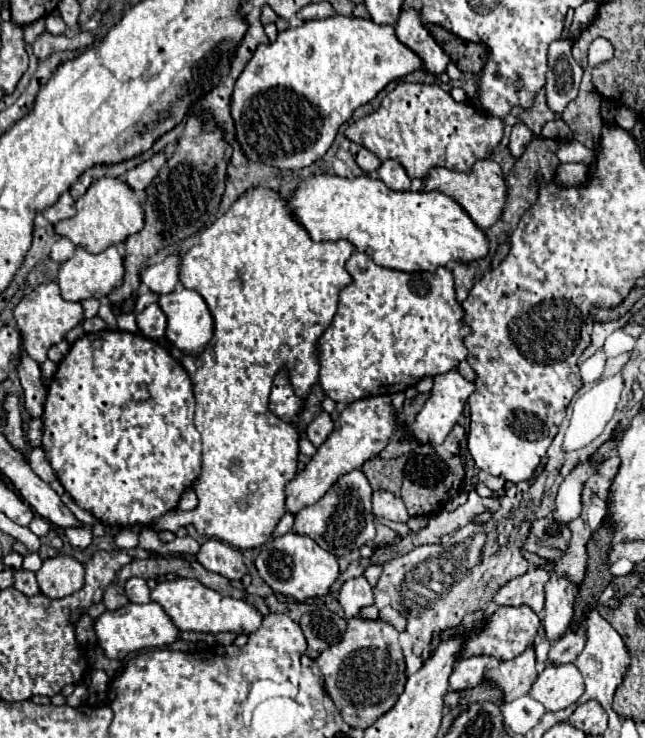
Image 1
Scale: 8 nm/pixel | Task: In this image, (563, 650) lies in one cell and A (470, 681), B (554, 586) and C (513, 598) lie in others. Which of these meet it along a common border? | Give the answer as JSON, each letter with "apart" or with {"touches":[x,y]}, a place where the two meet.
{"A":"apart","B":{"touches":[561,636]},"C":"apart"}

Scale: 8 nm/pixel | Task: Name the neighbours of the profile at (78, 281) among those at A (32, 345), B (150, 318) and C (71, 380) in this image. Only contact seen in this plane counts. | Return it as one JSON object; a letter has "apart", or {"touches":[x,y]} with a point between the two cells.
{"A":{"touches":[62,297]},"B":"apart","C":"apart"}

